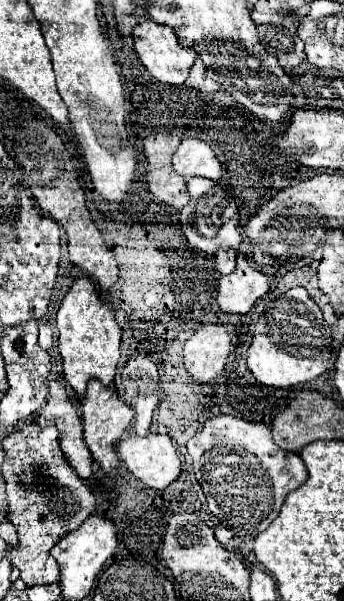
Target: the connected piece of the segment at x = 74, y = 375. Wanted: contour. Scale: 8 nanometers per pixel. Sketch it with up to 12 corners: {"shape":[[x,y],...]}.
{"shape":[[89,278],[57,310],[63,374],[77,396],[113,380],[121,330]]}

